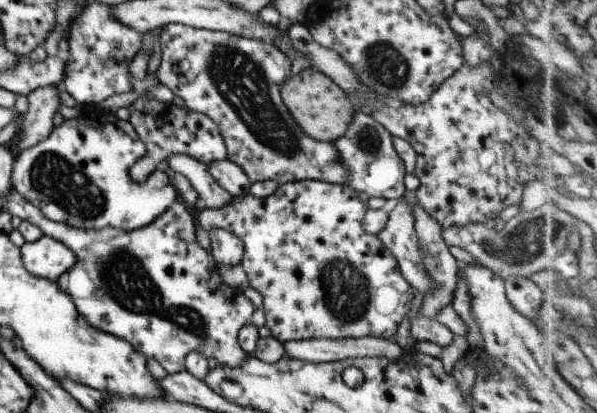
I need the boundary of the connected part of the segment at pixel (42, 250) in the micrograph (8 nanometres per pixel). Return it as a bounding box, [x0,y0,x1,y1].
[21,235,77,280]

